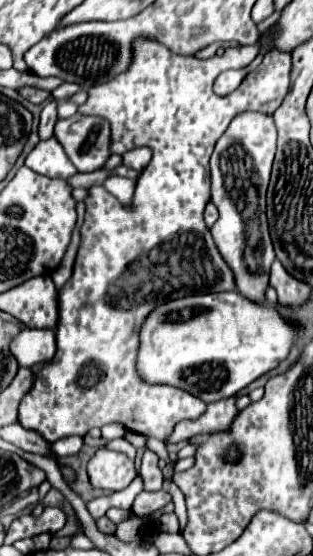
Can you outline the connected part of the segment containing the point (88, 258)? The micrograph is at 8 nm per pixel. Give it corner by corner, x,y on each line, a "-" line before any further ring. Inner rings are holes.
137,40
135,58
127,74
89,90
89,98
79,106
83,116
105,118
111,126
111,153
124,154
133,148
147,146
153,156
147,168
137,178
137,188
133,196
133,208
123,208
115,196
111,196
103,186
89,188
87,214
81,228
81,246
77,252
75,268
71,280
59,290
59,326
57,334
57,354
51,362
33,366
35,386
31,394
23,398
19,406
19,424
37,430
49,442
65,436
85,436
91,428
101,428
109,422
121,422
127,430
137,434
155,436
165,442
173,428
181,420
197,420
207,404
185,390
147,384
137,374
137,350
139,350
139,330
147,316
161,304
179,300
191,294
237,290
235,276
229,264
217,250
211,230
203,222
203,210
209,202
209,156
217,138
227,130
229,122
241,112
263,112
273,114
283,102
289,90
289,70
291,54
271,52
263,58
261,66
247,74
243,84
229,96
213,94
213,80
223,70
247,66
259,52
259,46
237,46
225,50
223,56
213,56
199,60
195,56
175,56
159,42
-
195,254
199,254
199,270
195,274

